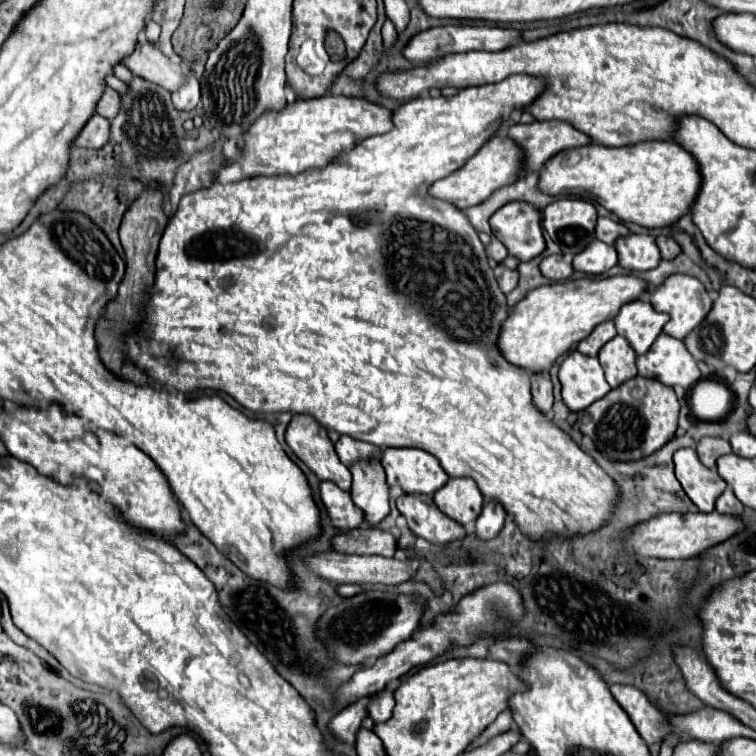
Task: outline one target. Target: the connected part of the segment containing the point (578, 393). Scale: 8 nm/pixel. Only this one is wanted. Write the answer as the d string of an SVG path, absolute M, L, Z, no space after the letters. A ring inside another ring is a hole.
M572 351L560 365L562 399L570 411L582 411L602 399L612 387L604 379L604 369L596 357Z

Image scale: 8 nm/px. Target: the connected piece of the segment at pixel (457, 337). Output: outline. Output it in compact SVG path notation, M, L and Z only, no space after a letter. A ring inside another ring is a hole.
M510 75L500 83L460 89L452 97L418 97L400 105L392 113L394 127L390 133L364 139L354 149L342 151L322 169L308 169L298 175L248 177L226 185L216 181L208 189L198 189L184 195L180 199L178 211L170 217L160 239L160 249L156 255L156 279L154 287L148 291L150 307L146 307L146 323L142 323L142 327L132 327L126 333L126 343L122 345L126 347L126 359L144 369L144 373L156 383L174 387L182 393L192 393L196 389L224 391L254 413L304 413L314 417L328 431L334 429L340 435L348 435L382 449L424 449L440 461L442 469L450 477L472 477L484 499L500 501L506 513L510 513L520 529L532 539L538 539L546 531L556 535L596 531L614 509L618 487L590 455L586 455L566 433L562 433L532 405L528 371L510 365L496 347L500 325L508 315L508 305L488 265L484 245L462 211L458 211L452 203L438 201L428 195L428 187L462 167L466 159L472 157L482 143L496 133L504 117L508 119L514 109L532 103L542 91L542 79L530 75Z

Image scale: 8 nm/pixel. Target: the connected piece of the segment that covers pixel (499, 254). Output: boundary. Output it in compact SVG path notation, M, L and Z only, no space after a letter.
M492 239L490 241L490 245L486 245L486 253L488 253L488 257L492 257L492 259L496 259L498 263L508 255L508 251L506 251L506 247L498 241L498 239Z

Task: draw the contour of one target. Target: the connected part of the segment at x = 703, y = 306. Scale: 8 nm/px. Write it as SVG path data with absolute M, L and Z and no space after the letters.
M682 273L666 277L666 281L652 291L650 303L656 311L670 315L664 333L676 339L684 339L712 307L704 285L696 277Z

